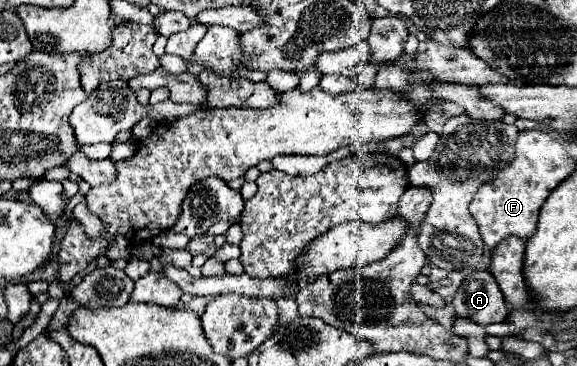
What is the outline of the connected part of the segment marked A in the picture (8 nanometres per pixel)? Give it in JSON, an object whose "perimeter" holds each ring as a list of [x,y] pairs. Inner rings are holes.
{"perimeter":[[[472,271],[454,295],[454,313],[476,325],[500,323],[508,317],[506,301],[490,271]]]}

